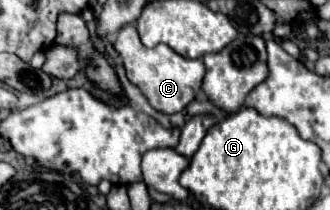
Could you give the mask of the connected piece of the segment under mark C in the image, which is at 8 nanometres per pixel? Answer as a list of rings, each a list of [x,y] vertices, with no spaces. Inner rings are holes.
[[[127,24],[121,28],[121,32],[117,32],[113,48],[123,58],[127,78],[135,86],[139,86],[139,90],[145,94],[145,98],[151,102],[151,106],[159,112],[165,112],[165,114],[181,112],[201,90],[201,80],[205,76],[203,62],[183,58],[177,52],[173,52],[167,44],[157,44],[155,48],[145,48],[139,40],[135,24]]]

